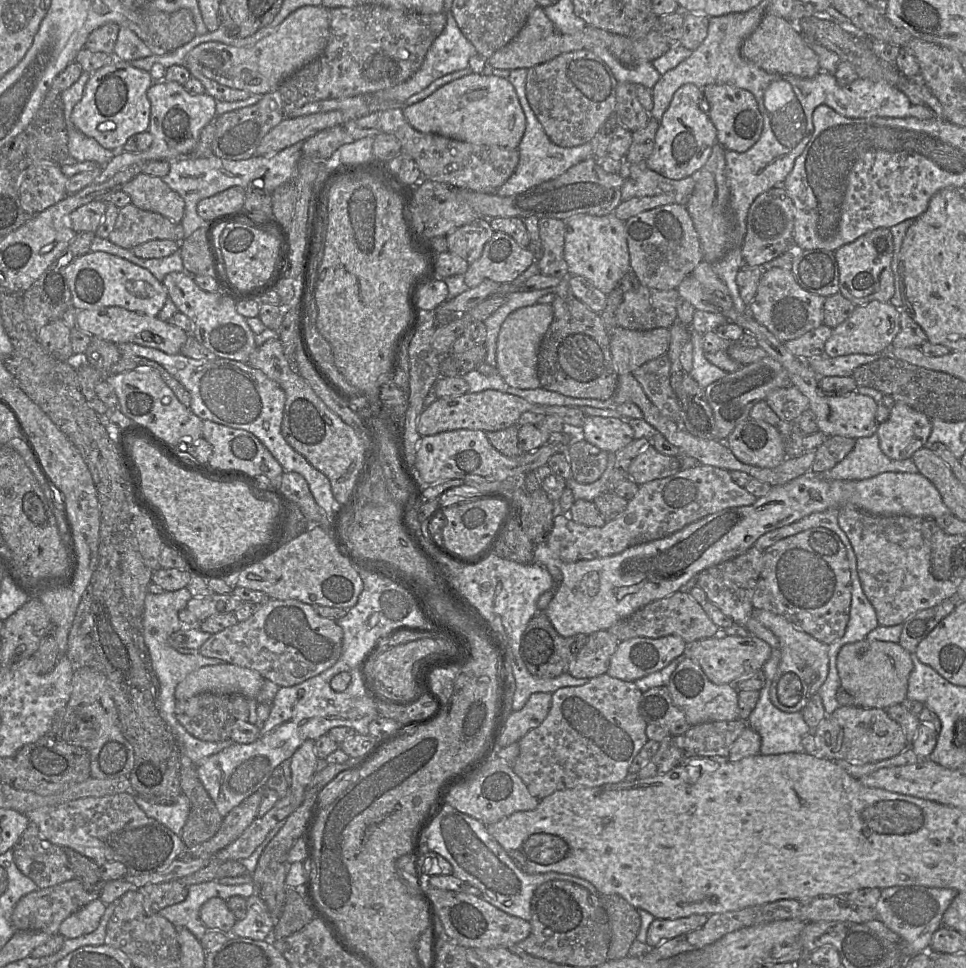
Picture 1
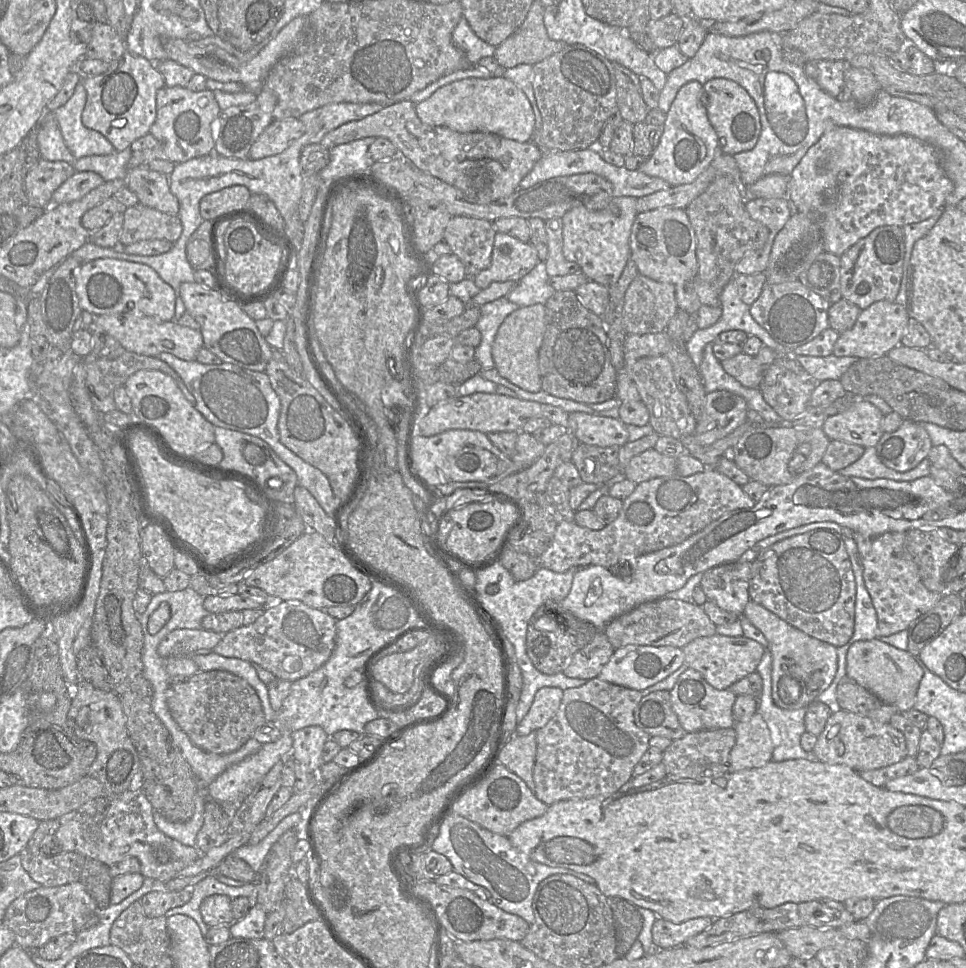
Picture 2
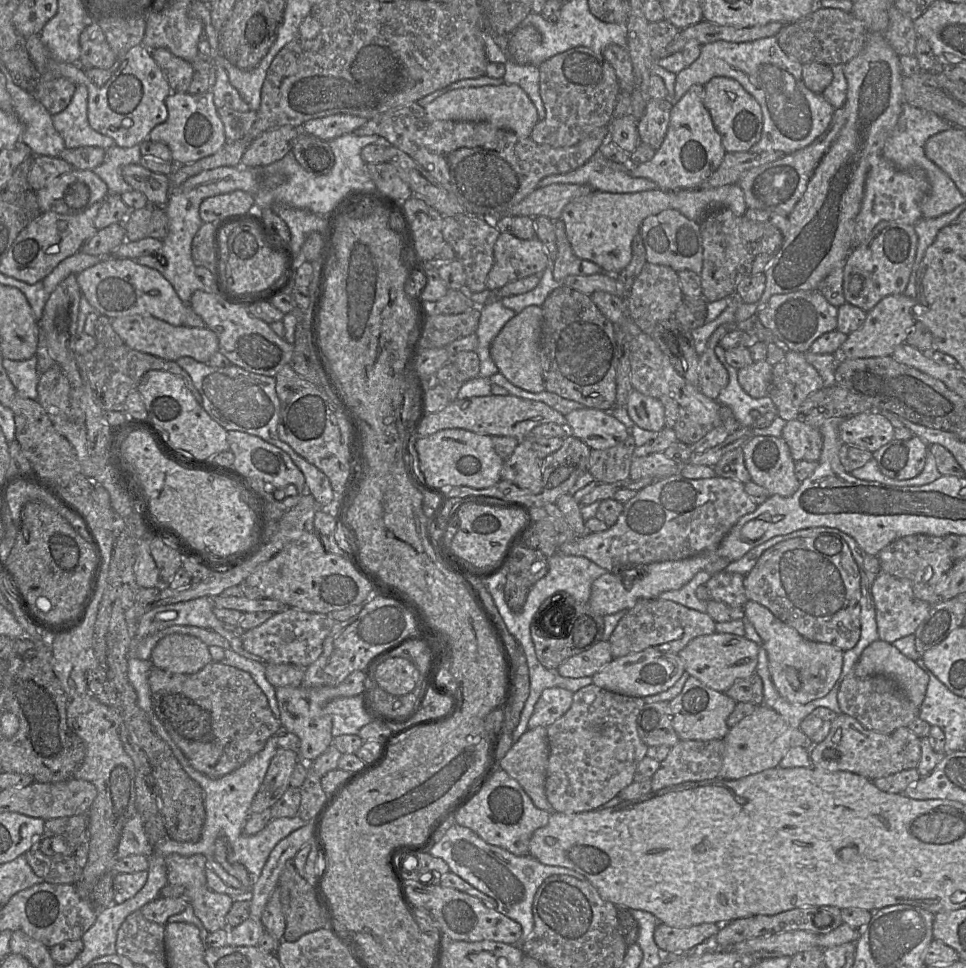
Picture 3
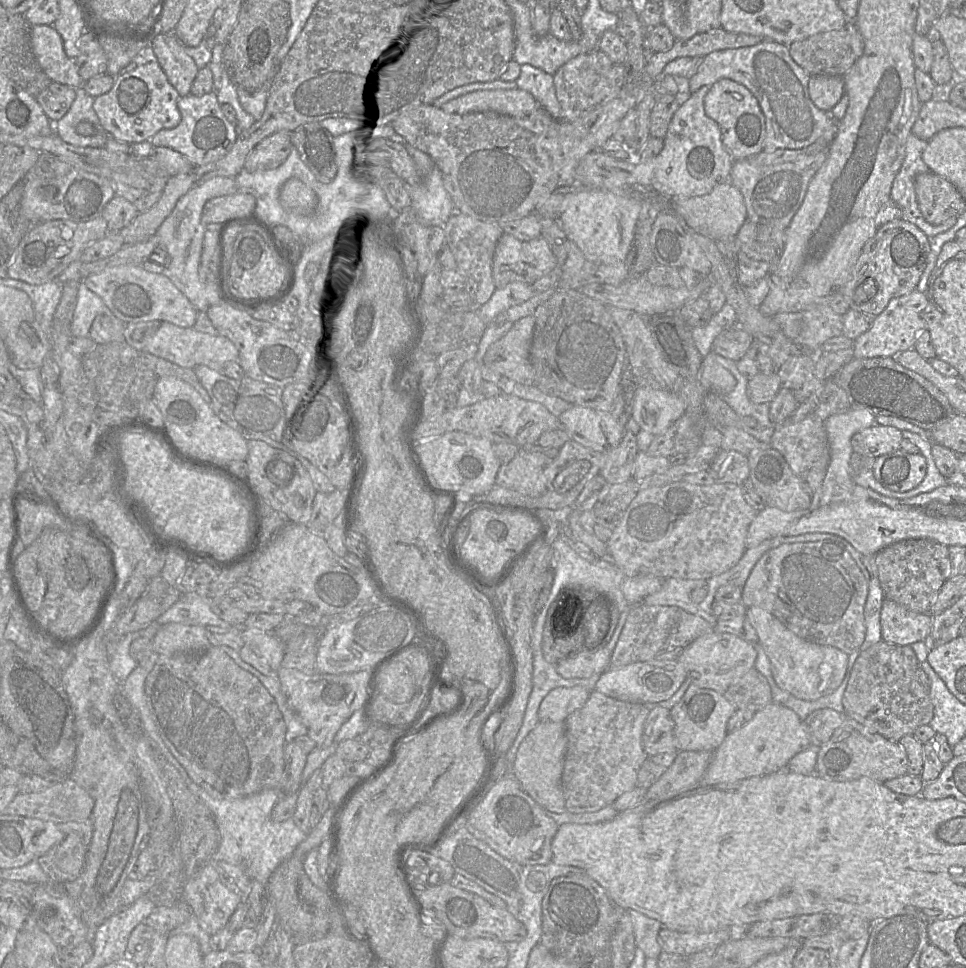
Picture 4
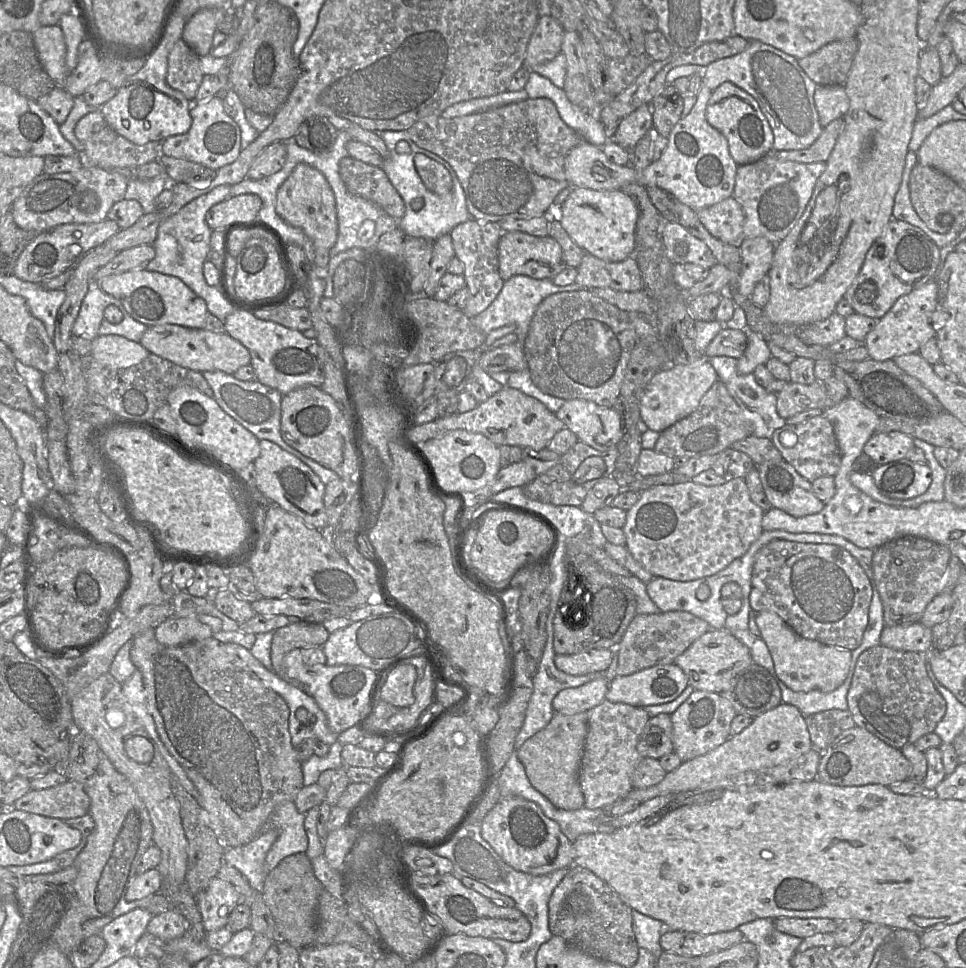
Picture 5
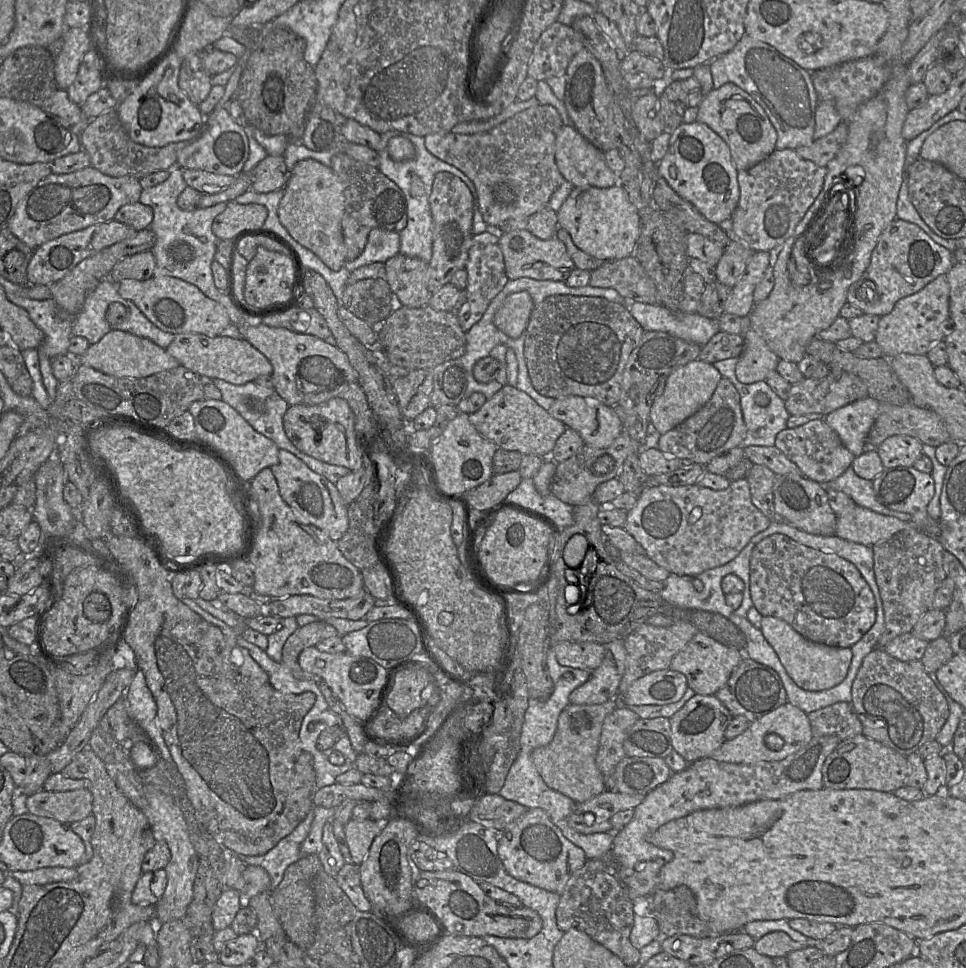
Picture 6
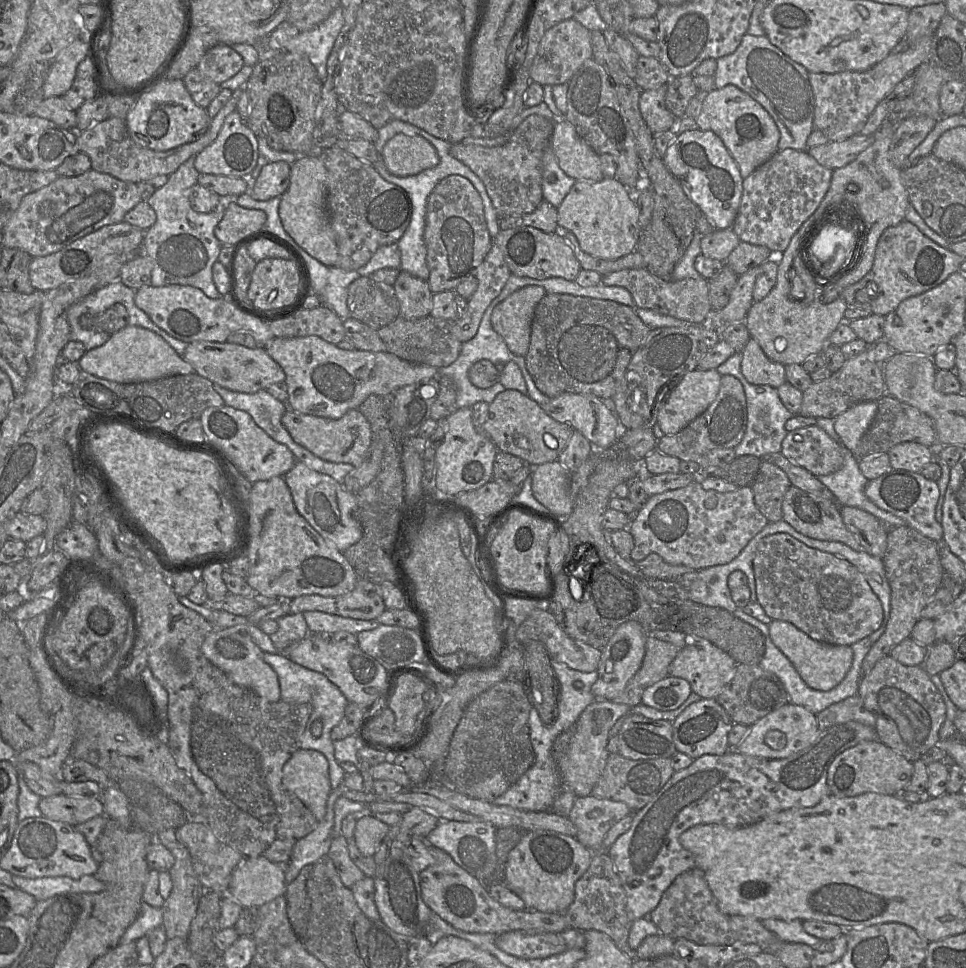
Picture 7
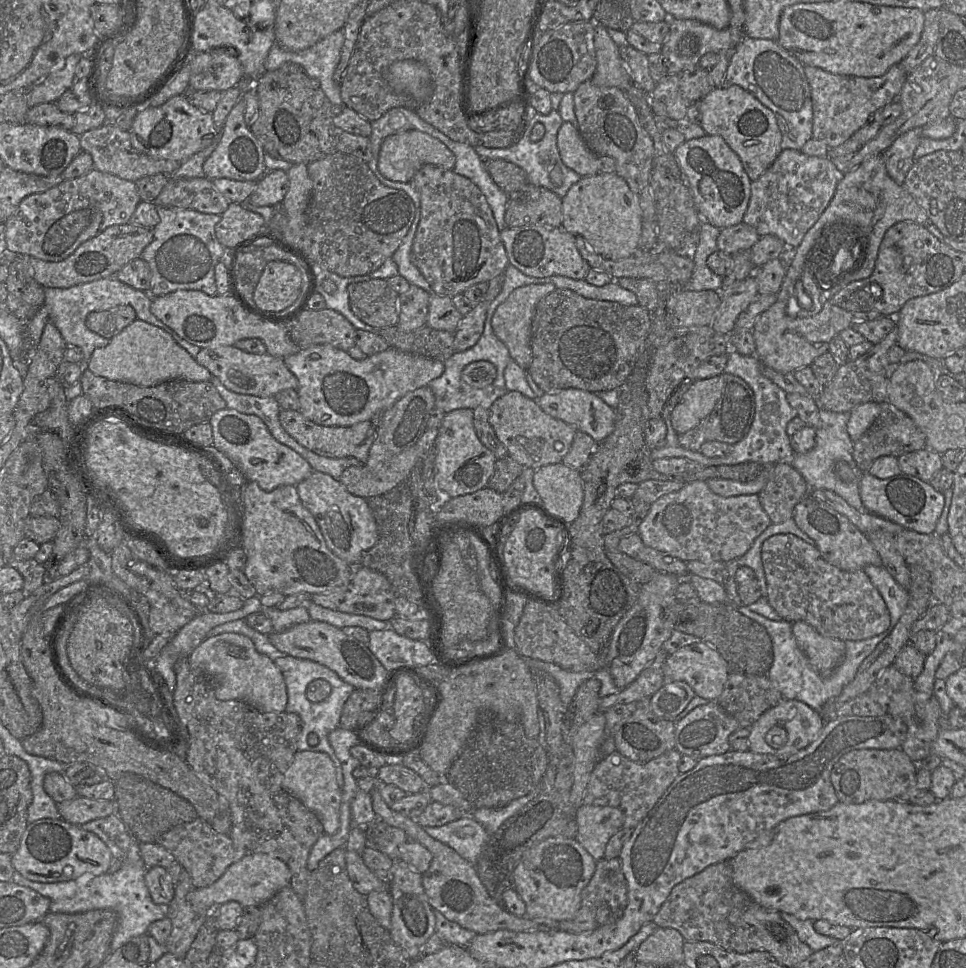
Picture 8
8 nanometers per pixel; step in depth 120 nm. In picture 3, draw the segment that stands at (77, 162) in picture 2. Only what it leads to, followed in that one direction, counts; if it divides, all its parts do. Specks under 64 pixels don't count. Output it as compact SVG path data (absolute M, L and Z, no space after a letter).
M115 145L105 149L103 162L92 171L106 183L111 194L117 191L119 180L124 184L122 168L128 164L140 164L141 158L139 145L130 148Z

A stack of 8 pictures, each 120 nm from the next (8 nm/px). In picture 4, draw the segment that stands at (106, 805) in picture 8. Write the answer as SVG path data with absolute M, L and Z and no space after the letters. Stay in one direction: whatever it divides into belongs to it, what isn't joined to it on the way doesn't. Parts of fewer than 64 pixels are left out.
M66 778L41 791L18 793L6 813L60 824L90 818L93 807L94 800L89 793Z

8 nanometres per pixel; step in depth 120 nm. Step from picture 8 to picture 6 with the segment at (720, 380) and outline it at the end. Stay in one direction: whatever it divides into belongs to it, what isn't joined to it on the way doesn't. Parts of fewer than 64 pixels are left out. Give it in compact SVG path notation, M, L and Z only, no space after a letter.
M700 359L674 370L668 377L664 393L650 407L650 422L657 432L665 434L695 414L712 397L721 378L722 375L714 365Z

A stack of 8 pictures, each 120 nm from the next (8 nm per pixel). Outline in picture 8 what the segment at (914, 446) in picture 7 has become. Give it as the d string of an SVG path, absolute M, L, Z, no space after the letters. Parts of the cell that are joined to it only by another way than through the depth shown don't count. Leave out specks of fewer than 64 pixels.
M929 448L905 453L898 458L902 473L914 476L926 483L943 468L941 454Z

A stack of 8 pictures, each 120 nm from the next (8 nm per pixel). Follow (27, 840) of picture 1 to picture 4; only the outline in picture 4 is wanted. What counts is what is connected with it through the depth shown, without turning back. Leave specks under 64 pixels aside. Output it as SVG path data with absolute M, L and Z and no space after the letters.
M90 818L56 824L64 833L62 842L50 848L37 861L53 882L68 882L79 877L93 835Z

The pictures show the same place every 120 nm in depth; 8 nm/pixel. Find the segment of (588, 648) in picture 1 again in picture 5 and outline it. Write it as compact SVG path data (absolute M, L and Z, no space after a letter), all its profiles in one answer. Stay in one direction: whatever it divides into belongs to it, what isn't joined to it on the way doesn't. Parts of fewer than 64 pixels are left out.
M596 648L571 655L555 654L555 666L570 675L604 672L614 658L613 649Z

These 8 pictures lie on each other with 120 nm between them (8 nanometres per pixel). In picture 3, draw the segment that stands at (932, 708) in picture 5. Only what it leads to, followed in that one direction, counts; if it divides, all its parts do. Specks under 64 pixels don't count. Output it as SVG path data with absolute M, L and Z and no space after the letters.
M858 663L842 681L837 699L842 713L855 718L866 729L882 734L892 734L919 717L919 707L900 691L894 680L883 675L866 674Z

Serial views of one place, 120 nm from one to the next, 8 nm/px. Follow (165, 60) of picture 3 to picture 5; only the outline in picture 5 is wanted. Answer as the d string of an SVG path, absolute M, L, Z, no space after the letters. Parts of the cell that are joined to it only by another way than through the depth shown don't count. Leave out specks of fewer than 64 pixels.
M182 38L179 39L168 56L168 85L183 93L188 100L194 100L203 76L200 57Z

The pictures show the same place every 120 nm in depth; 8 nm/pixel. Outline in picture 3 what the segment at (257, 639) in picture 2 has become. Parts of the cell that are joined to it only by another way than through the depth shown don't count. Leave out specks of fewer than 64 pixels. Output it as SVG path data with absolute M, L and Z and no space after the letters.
M288 608L274 614L258 627L241 636L243 648L265 660L268 664L293 664L307 668L322 654L323 642L335 621L328 614L308 613Z

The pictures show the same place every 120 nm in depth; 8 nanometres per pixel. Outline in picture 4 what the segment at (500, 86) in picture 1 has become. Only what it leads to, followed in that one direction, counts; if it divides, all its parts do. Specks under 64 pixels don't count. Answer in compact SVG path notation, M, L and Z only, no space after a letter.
M516 88L470 92L446 102L440 108L447 114L496 112L523 118L537 106L540 106L539 103L529 92Z

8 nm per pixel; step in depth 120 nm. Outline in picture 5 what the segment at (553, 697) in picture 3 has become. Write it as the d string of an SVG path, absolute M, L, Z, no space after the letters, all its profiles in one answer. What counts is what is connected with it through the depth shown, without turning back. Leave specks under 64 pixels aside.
M596 678L581 686L559 691L552 701L554 712L565 715L587 712L606 699L610 681Z

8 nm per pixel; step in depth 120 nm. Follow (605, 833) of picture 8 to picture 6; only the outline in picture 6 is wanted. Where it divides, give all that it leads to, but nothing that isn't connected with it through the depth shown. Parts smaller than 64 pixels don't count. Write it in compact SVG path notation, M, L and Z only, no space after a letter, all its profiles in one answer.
M605 790L590 800L576 803L576 811L574 813L592 813L597 818L597 822L610 820L619 811L635 809L642 803L645 796L642 794L624 794L613 790Z

